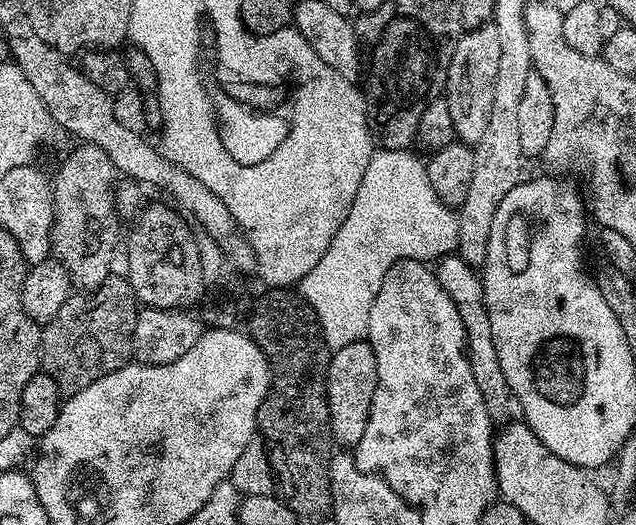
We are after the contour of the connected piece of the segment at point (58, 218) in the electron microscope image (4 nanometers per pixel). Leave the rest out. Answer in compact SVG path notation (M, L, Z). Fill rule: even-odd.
M83 142L75 146L77 148L61 162L56 176L54 172L51 177L54 198L52 256L66 266L77 289L93 290L102 286L113 271L116 243L122 240L116 184L118 173L98 146Z

